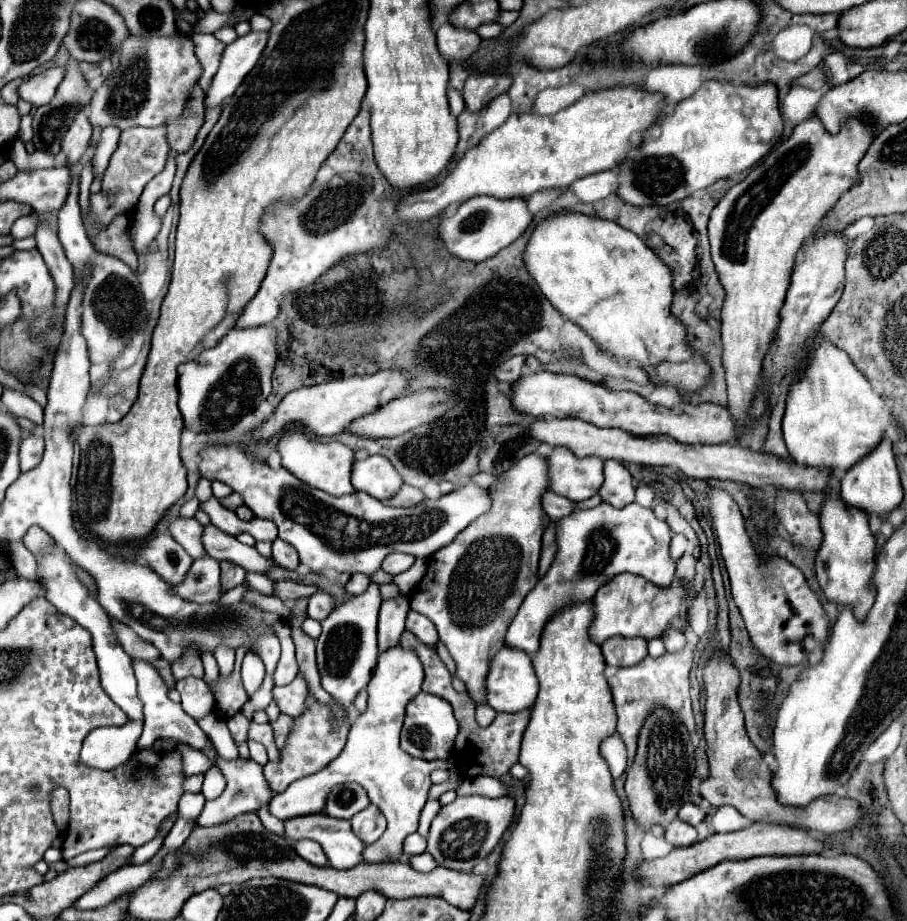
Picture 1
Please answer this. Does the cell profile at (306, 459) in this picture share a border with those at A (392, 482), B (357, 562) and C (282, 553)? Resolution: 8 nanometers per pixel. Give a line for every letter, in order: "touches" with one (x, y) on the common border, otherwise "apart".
A: touches (350, 481)
B: touches (315, 486)
C: apart

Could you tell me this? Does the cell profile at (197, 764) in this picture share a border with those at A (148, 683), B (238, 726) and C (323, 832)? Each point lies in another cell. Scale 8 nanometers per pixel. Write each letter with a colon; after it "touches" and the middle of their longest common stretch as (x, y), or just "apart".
A: touches (191, 746)
B: apart
C: apart

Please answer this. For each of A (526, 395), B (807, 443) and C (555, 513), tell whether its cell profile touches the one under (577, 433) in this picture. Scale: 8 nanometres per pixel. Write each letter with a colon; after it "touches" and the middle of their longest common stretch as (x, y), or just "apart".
A: touches (635, 434)
B: touches (811, 466)
C: apart

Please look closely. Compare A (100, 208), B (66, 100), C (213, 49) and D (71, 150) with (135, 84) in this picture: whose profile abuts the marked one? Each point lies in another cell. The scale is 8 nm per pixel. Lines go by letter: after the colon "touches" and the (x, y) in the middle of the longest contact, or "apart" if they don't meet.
A: touches (143, 126)
B: touches (91, 98)
C: touches (197, 57)
D: touches (88, 119)

